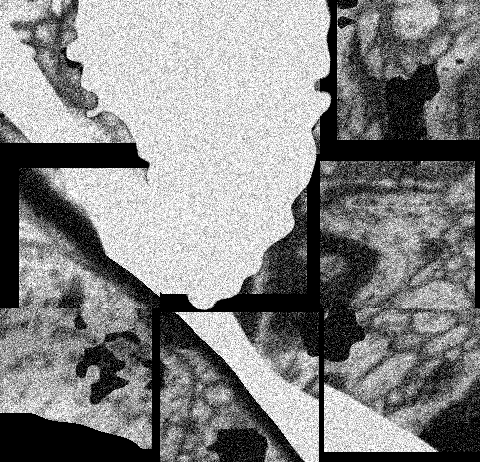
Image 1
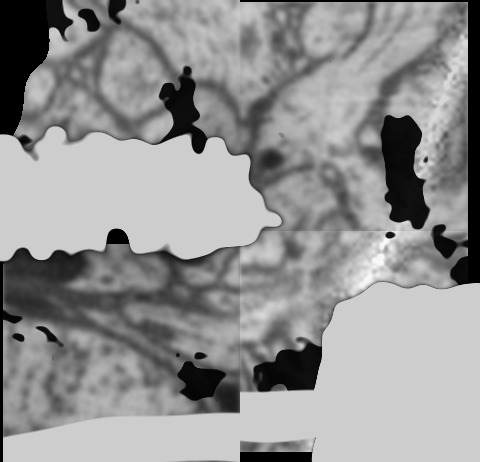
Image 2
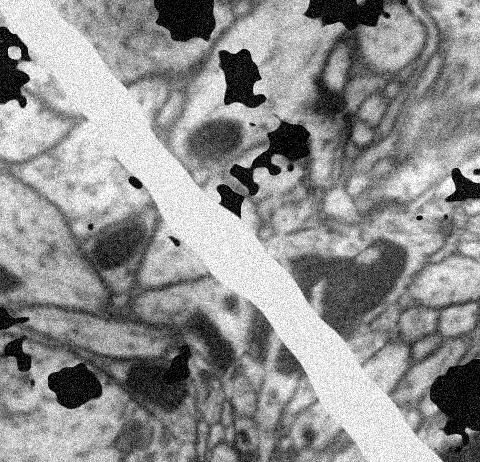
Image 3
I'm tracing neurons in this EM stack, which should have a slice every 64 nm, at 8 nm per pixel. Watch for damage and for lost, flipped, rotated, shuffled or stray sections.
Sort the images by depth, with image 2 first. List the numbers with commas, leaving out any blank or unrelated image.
2, 3, 1

